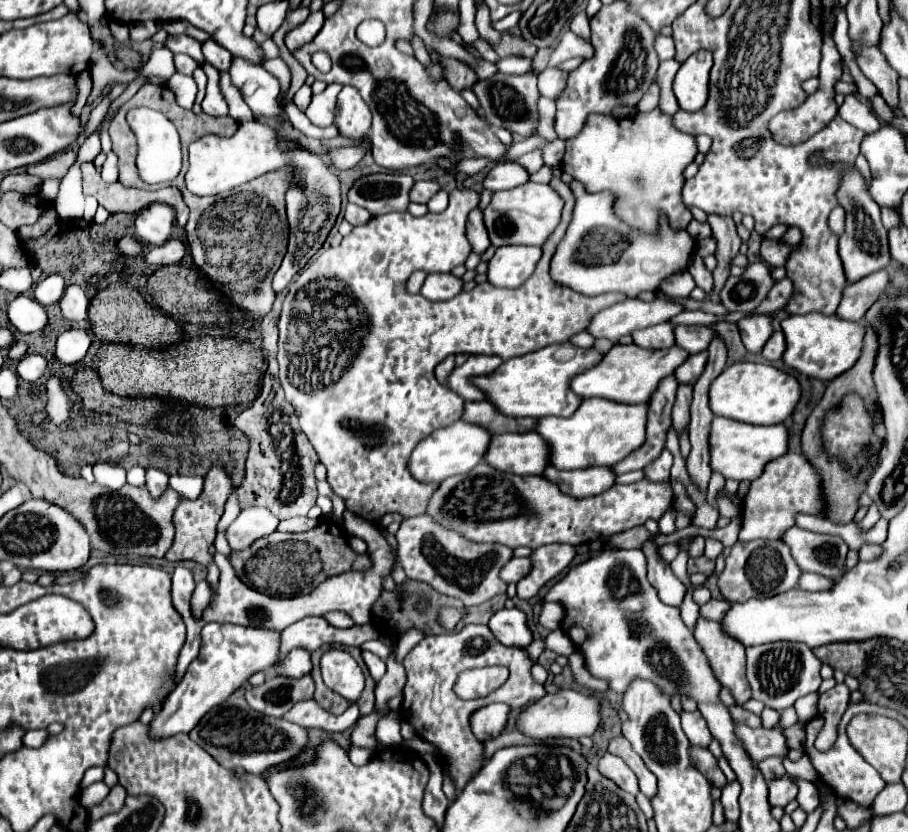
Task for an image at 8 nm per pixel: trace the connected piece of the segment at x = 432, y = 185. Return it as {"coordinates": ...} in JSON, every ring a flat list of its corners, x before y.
{"coordinates":[[430,180,430,182,416,182,412,192,410,192,410,200,418,202,418,204,426,204,436,192,440,190,440,184]]}

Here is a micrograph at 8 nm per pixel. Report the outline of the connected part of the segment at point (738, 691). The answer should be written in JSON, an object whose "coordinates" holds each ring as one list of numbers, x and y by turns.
{"coordinates":[[702,616,696,620,694,636,708,656,710,666,722,686,730,688,738,704,750,700,744,644,736,642,736,638,726,634,720,622,712,622]]}

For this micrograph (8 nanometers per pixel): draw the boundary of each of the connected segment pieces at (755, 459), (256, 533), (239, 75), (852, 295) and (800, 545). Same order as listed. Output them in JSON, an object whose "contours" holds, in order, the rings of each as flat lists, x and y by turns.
{"contours":[[[716,416,712,422,710,434,710,454,712,470,724,474,724,478,734,478,738,482,758,478,764,472,764,466,788,452,788,428,784,424,774,426,748,426,732,418]],[[252,505,250,508,244,508,240,516,226,530,226,538,231,550,242,551,254,540,268,536,270,532,276,530,278,522,280,520,262,506]],[[232,56,232,66,228,70,232,84,240,90,244,102,252,108,256,118,282,118,284,110,280,110,278,94,280,84,278,78,274,78,270,72,266,72,262,66,256,66,252,62,244,62,244,58]],[[878,270,854,284,848,284,836,314,840,314,844,320,860,322,864,318,864,310,868,310,868,306,872,306,872,302,876,302,876,298,880,298,880,294,886,290,888,280,888,270]],[[794,526,784,534,784,542,800,570,822,574,834,582,844,576,848,544,840,536,816,534]]]}

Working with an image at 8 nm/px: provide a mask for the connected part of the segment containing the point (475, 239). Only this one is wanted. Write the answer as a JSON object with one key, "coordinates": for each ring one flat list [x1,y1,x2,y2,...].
{"coordinates":[[474,208,468,214,468,240,472,244,472,250,478,254,484,254,484,250,490,246,490,238,488,238,488,230,484,226,484,216,482,216,482,208]]}

